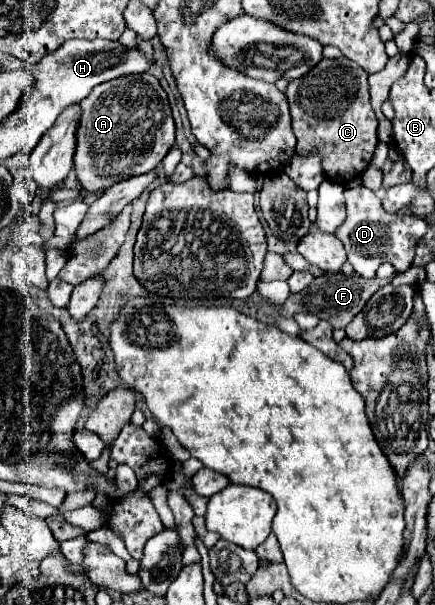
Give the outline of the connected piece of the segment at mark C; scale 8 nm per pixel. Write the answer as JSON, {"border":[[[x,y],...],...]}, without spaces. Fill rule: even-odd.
{"border":[[[346,57],[322,59],[304,77],[288,83],[292,129],[298,139],[296,153],[318,153],[322,169],[330,181],[352,181],[370,165],[378,137],[378,119],[370,107],[368,73]]]}

